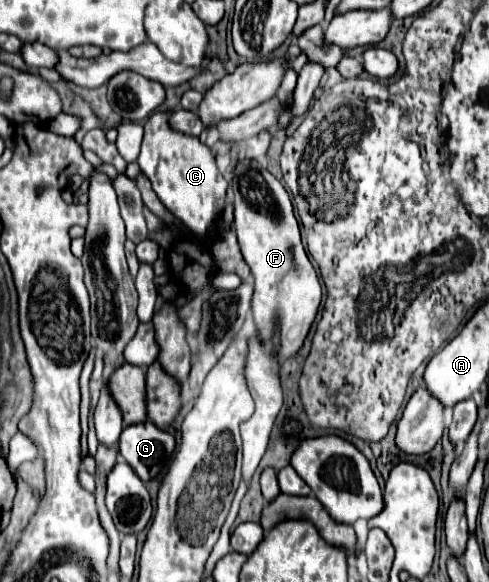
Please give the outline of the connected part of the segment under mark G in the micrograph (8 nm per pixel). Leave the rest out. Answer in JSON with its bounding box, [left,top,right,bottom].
[120,422,174,482]

